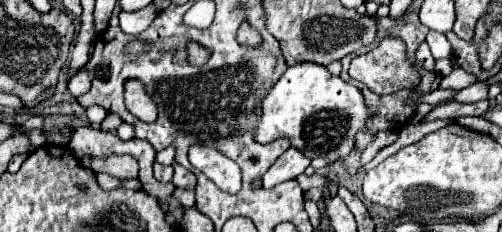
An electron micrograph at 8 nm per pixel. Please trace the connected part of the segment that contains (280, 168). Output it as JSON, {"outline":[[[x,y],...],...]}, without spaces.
{"outline":[[[290,147],[286,153],[278,157],[278,161],[264,173],[264,187],[274,187],[278,183],[284,183],[288,179],[296,179],[304,173],[304,169],[310,165],[310,159],[300,153],[296,147]]]}

